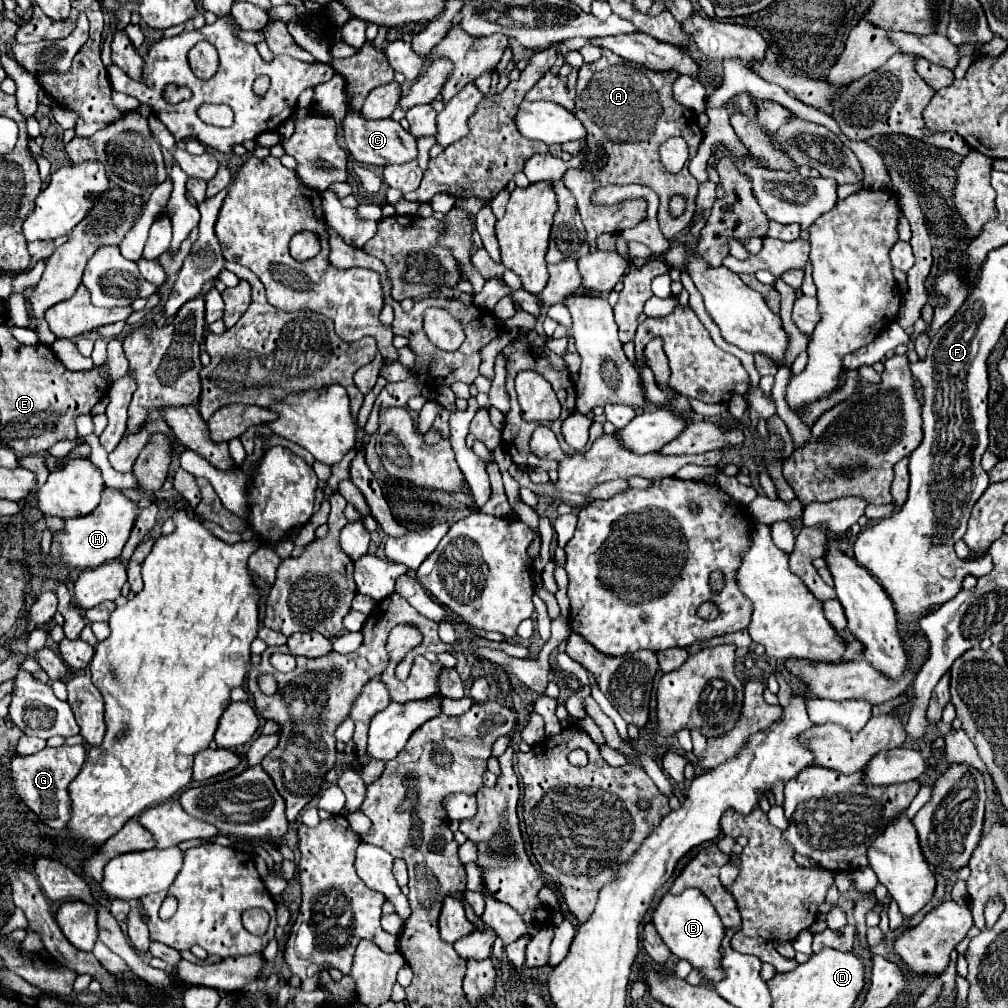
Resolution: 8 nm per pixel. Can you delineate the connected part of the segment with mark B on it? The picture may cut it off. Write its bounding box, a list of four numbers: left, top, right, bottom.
[652,890,724,984]

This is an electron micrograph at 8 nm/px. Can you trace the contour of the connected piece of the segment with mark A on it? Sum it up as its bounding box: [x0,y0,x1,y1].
[564,50,702,250]

